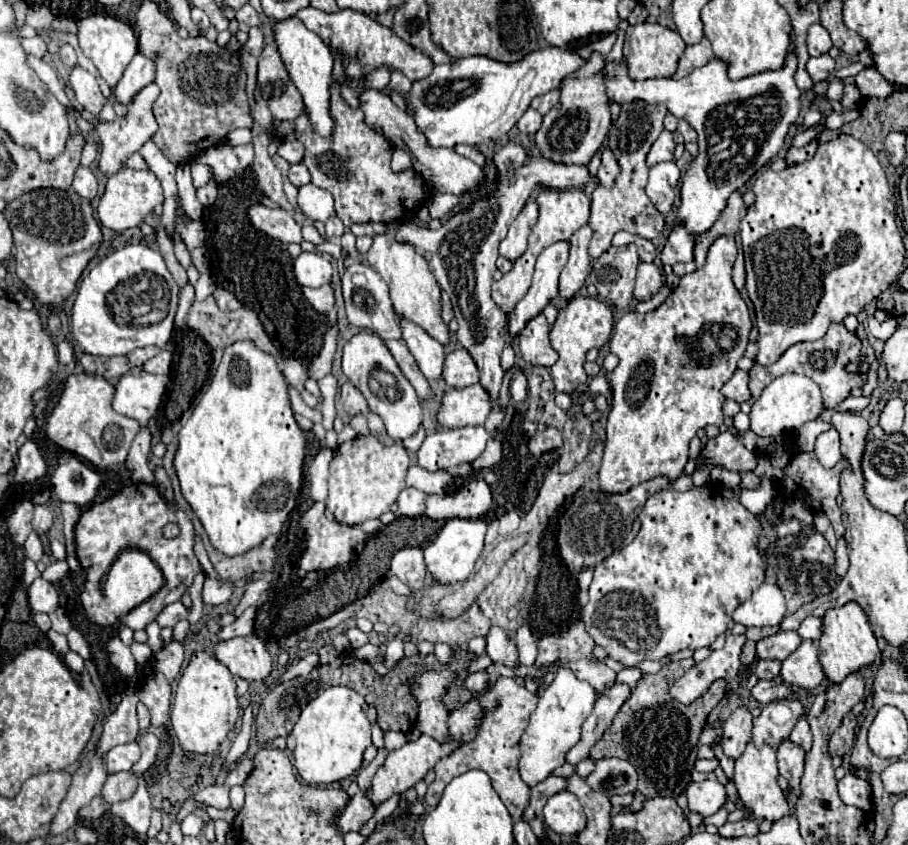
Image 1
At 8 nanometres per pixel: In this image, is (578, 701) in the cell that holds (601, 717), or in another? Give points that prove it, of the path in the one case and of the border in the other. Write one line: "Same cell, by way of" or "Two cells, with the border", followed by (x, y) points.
Two cells, with the border (566, 762), (565, 755), (579, 742), (583, 723), (593, 712), (598, 694)

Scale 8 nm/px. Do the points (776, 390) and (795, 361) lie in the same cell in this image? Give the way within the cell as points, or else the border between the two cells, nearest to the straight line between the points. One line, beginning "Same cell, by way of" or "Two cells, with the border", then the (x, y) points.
Two cells, with the border (755, 400), (761, 396), (763, 389), (771, 381), (777, 379), (777, 377), (787, 373), (796, 373), (809, 377), (819, 386), (824, 408)

